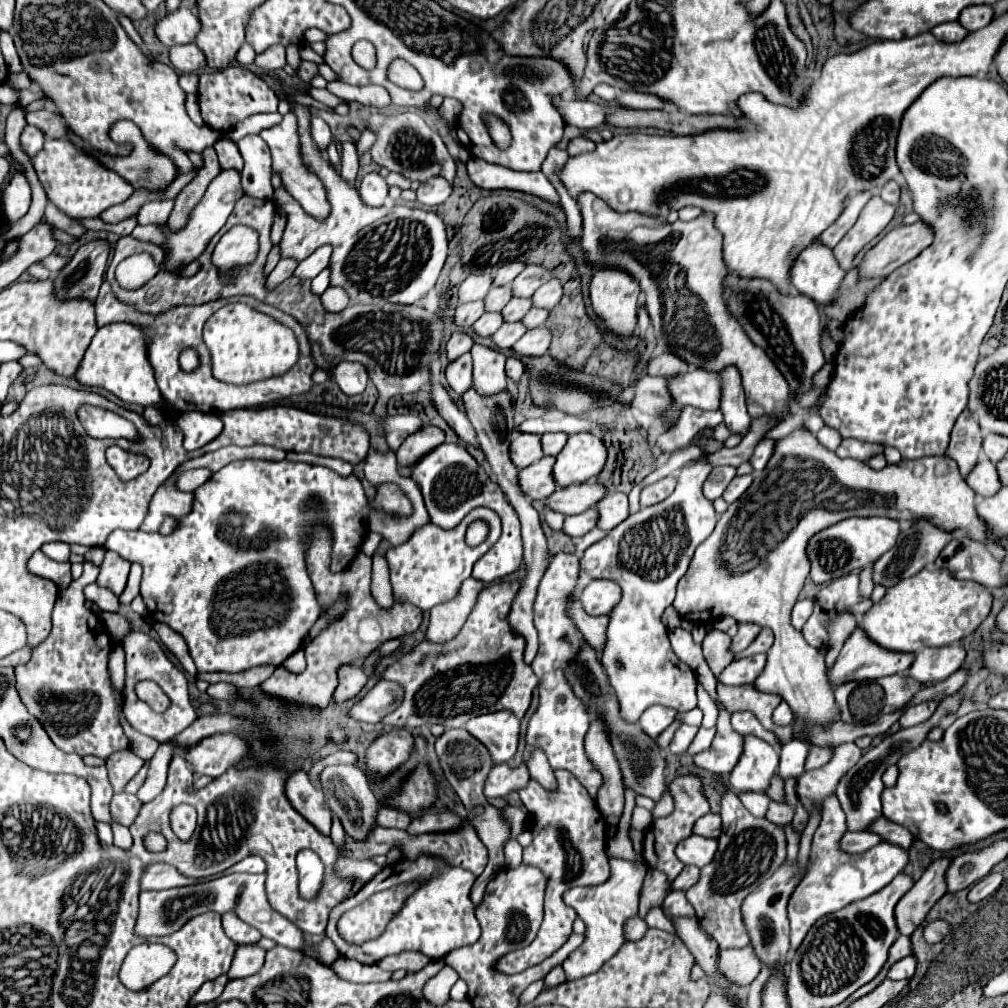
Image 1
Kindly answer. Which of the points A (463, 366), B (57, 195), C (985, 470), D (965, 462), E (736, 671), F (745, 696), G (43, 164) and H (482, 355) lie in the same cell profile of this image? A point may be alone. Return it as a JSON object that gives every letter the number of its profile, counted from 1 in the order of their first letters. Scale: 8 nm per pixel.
{"A":1,"B":2,"C":3,"D":4,"E":5,"F":6,"G":2,"H":7}

